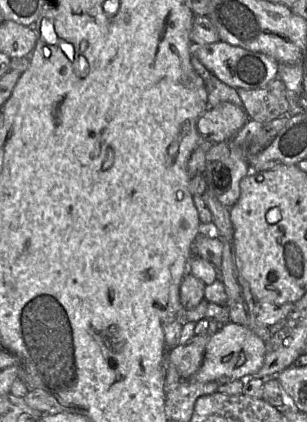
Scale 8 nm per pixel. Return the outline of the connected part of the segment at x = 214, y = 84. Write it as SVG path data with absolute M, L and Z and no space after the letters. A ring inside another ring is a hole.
M194 54L191 56L191 64L205 84L207 90L207 109L222 102L230 102L236 106L243 107L236 89L224 84L210 73Z

